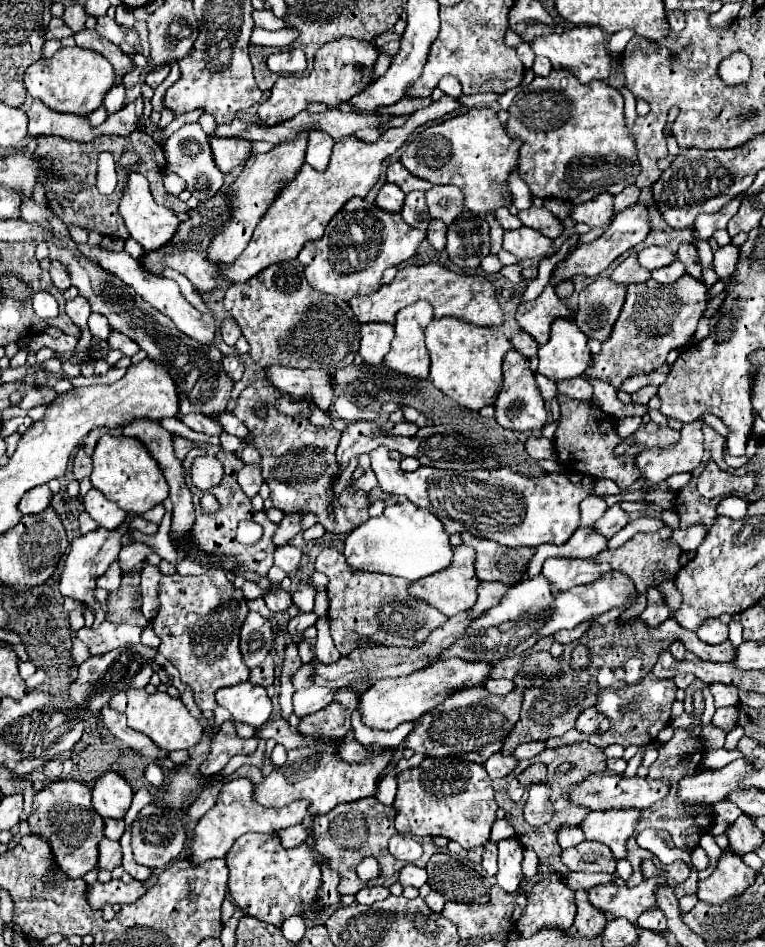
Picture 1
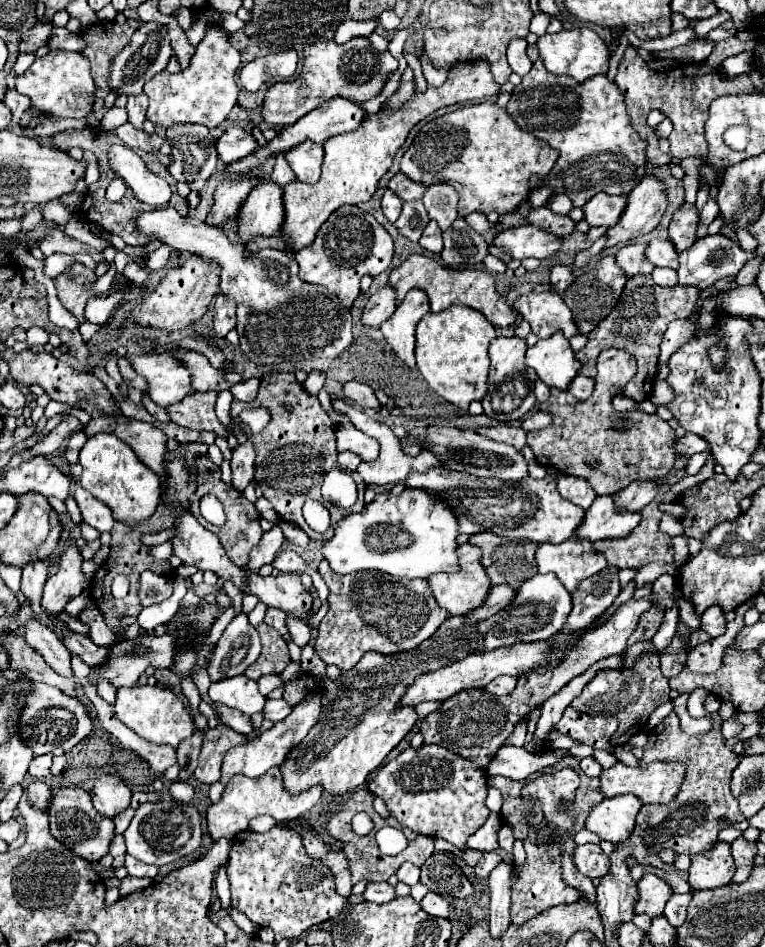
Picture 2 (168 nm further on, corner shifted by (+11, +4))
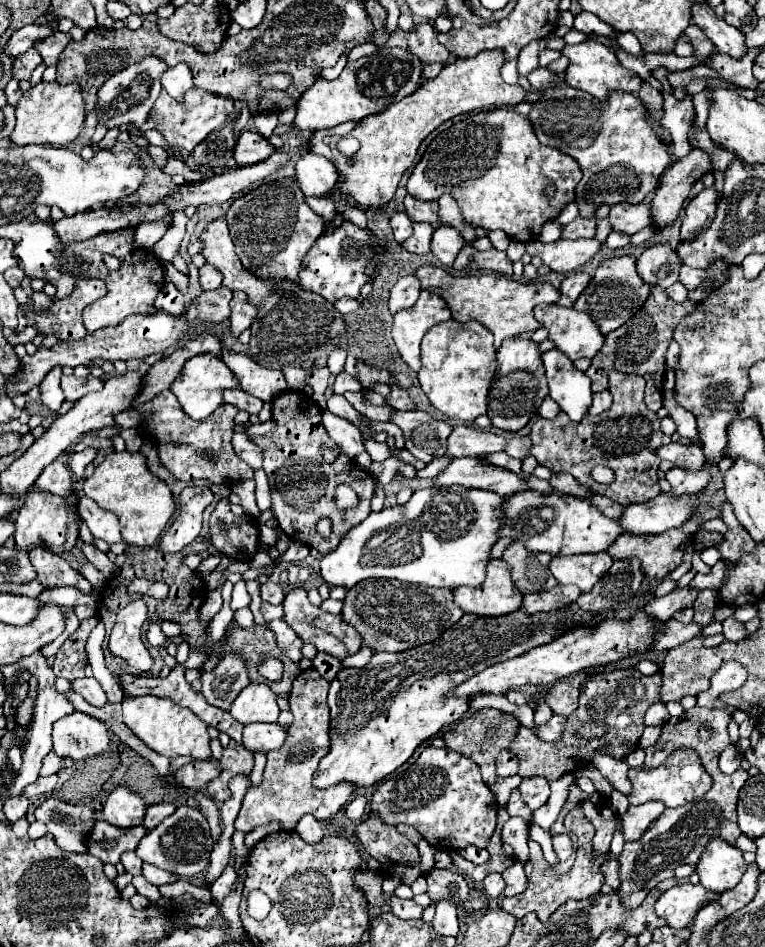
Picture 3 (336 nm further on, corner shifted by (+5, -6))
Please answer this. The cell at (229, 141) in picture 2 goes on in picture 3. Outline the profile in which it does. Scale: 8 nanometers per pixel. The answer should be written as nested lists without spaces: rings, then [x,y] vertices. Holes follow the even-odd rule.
[[[243,131],[233,149],[233,161],[237,167],[255,165],[257,161],[265,161],[273,151],[275,147],[257,131]]]

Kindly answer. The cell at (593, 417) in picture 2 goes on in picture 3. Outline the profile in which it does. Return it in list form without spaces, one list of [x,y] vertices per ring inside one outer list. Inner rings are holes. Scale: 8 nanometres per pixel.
[[[613,369],[609,373],[609,391],[613,395],[613,405],[601,415],[587,413],[579,423],[569,421],[565,413],[559,413],[549,421],[537,419],[529,433],[533,443],[531,455],[553,473],[571,473],[581,485],[589,485],[589,489],[595,489],[619,505],[645,503],[661,493],[657,483],[657,469],[661,463],[657,449],[671,443],[671,437],[659,429],[657,415],[643,403],[643,377],[617,373],[617,369]],[[599,463],[615,471],[615,481],[609,487],[591,479],[591,469]]]

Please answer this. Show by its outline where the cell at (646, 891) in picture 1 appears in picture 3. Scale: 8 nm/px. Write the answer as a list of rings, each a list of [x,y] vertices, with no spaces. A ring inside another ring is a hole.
[[[675,885],[667,889],[655,903],[655,913],[661,917],[669,927],[687,927],[689,921],[697,915],[697,911],[705,905],[715,901],[719,895],[709,893],[701,885]]]

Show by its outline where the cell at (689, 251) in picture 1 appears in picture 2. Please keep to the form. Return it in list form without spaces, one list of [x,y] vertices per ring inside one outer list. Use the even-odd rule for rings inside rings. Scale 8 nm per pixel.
[[[683,203],[671,223],[669,223],[669,237],[675,243],[675,249],[681,253],[685,249],[689,249],[695,239],[697,239],[697,223],[699,223],[699,211],[695,205],[691,203]]]

